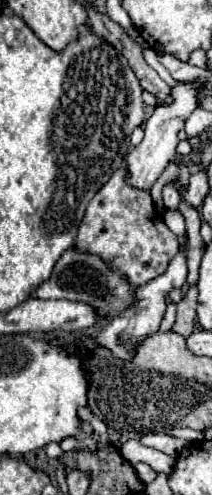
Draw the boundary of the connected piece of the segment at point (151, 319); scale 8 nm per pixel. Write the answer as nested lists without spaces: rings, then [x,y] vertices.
[[[180,249],[180,253],[176,255],[176,259],[172,259],[172,263],[168,265],[168,271],[156,279],[152,279],[150,283],[142,285],[136,295],[138,295],[138,305],[132,307],[130,311],[126,311],[124,315],[118,315],[114,321],[110,321],[106,327],[102,327],[98,331],[98,335],[94,337],[94,343],[108,349],[112,353],[112,357],[120,359],[120,361],[132,361],[136,357],[136,351],[140,347],[140,343],[158,331],[160,321],[164,317],[164,309],[166,309],[166,295],[174,289],[174,287],[182,287],[186,283],[186,275],[188,275],[188,267],[186,267],[186,251]]]

